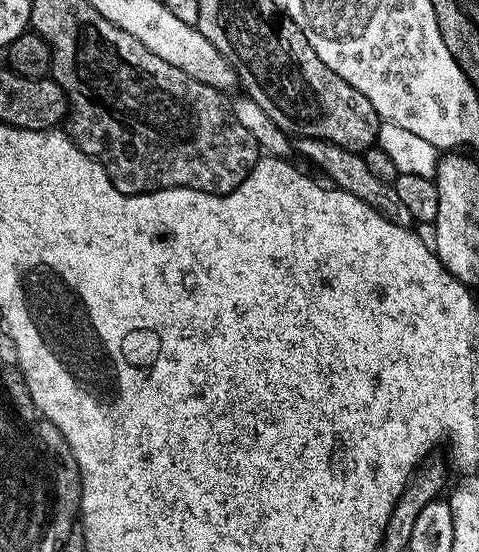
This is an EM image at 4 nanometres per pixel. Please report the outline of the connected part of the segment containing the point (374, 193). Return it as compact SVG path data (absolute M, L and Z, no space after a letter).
M300 136L295 143L295 151L305 159L310 159L323 174L326 175L328 182L336 187L338 192L359 197L361 203L366 203L370 209L376 209L384 218L389 219L395 227L414 226L411 212L399 198L399 193L395 193L392 183L379 181L379 177L374 177L371 168L367 166L364 154L343 149L343 145L335 145L330 139L320 139L319 137Z

